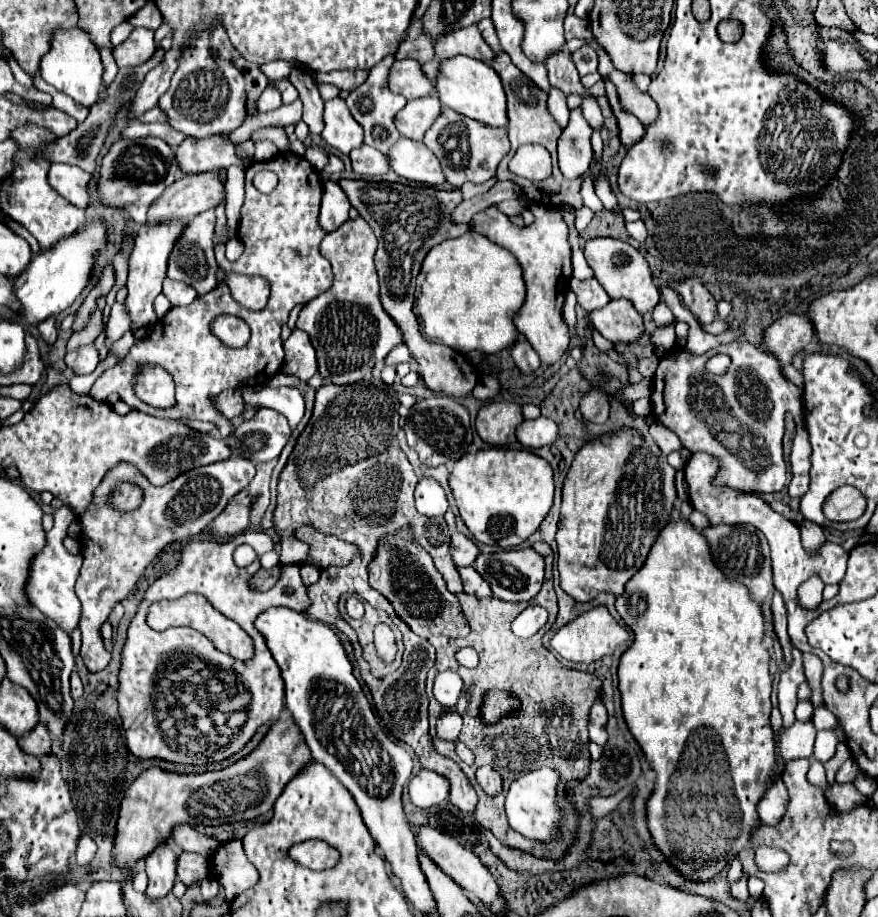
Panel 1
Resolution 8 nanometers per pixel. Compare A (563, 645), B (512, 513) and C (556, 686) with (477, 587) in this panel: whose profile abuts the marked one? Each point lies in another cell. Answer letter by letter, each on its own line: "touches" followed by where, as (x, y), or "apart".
A: apart
B: apart
C: touches (477, 596)

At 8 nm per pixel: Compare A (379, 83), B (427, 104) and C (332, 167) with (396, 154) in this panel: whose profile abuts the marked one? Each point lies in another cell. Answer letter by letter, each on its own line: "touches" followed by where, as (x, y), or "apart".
A: touches (393, 144)
B: touches (412, 139)
C: apart

